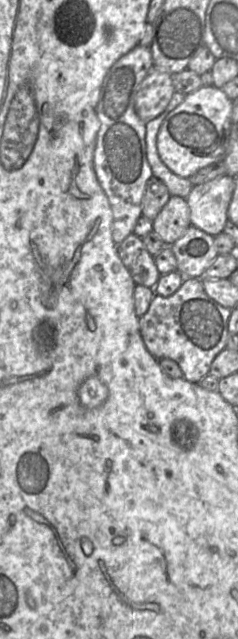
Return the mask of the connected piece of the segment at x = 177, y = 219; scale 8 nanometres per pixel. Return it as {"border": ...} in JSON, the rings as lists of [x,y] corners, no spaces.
{"border":[[[171,195],[167,203],[153,220],[153,231],[165,245],[171,246],[191,225],[186,198]]]}

